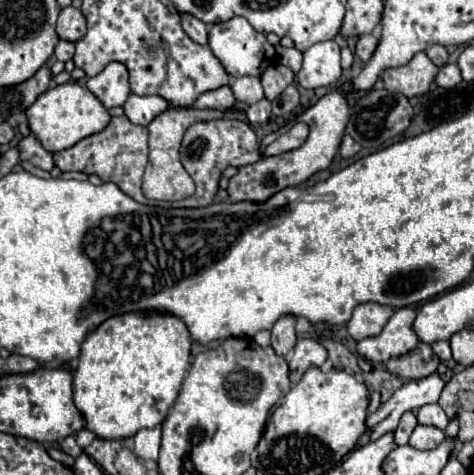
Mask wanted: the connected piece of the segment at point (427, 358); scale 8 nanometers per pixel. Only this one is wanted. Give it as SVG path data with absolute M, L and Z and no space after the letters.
M418 343L410 353L392 357L386 363L386 369L402 379L422 379L436 373L440 359L432 353L432 347L426 343Z

